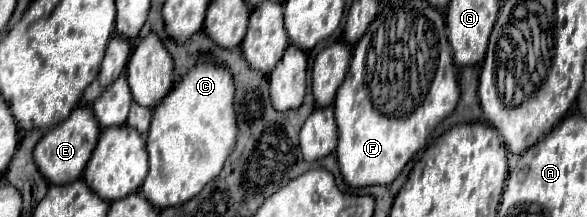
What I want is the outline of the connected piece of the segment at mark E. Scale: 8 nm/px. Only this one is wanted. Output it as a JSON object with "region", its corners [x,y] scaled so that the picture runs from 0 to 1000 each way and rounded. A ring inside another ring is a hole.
{"region":[[[136,479],[119,516],[119,535],[109,562],[102,562],[68,636],[68,654],[58,673],[55,700],[58,756],[85,848],[116,848],[140,811],[140,783],[157,710],[157,682],[164,673],[167,618],[170,618],[170,571],[157,498]]]}

